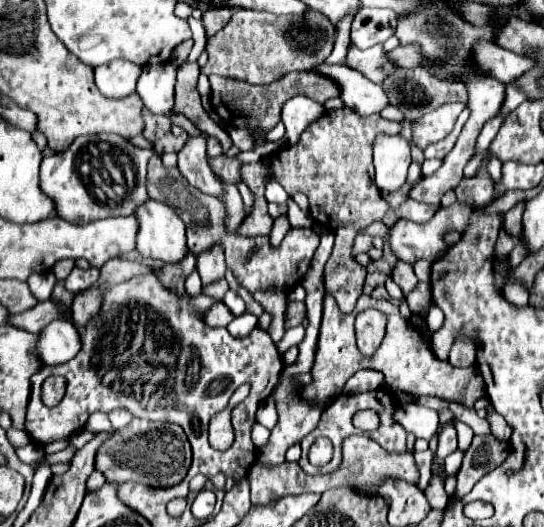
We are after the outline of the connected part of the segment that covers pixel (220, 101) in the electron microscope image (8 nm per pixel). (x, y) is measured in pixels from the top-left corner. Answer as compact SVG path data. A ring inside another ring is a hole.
M313 71L287 73L269 85L251 85L229 77L209 77L209 81L211 81L211 105L223 117L223 121L229 123L231 117L235 119L237 125L253 131L271 131L281 121L281 107L289 97L305 95L317 103L325 103L331 97L339 97L339 87L335 87L331 79L323 79L323 75L315 75Z

